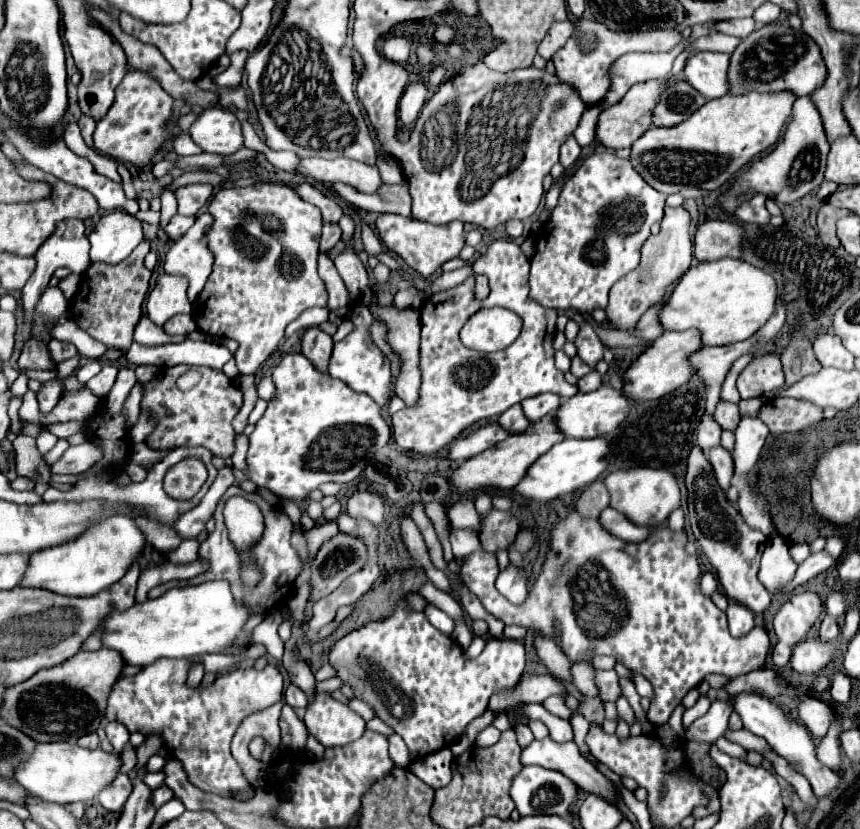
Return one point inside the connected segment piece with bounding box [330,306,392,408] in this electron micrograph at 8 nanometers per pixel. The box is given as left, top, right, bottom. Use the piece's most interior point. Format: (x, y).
(356, 360)

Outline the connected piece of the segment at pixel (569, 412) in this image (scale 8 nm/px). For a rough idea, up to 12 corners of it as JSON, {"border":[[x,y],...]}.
{"border":[[608,384],[554,412],[566,438],[616,430],[632,402]]}

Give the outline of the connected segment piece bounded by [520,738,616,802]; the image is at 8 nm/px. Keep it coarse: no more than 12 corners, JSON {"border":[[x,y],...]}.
{"border":[[532,740],[522,766],[566,774],[582,790],[616,802],[614,784],[582,758],[576,742]]}

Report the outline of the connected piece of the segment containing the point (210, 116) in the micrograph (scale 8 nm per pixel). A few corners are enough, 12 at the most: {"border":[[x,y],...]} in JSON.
{"border":[[208,108],[190,128],[204,152],[234,154],[244,146],[236,114]]}

